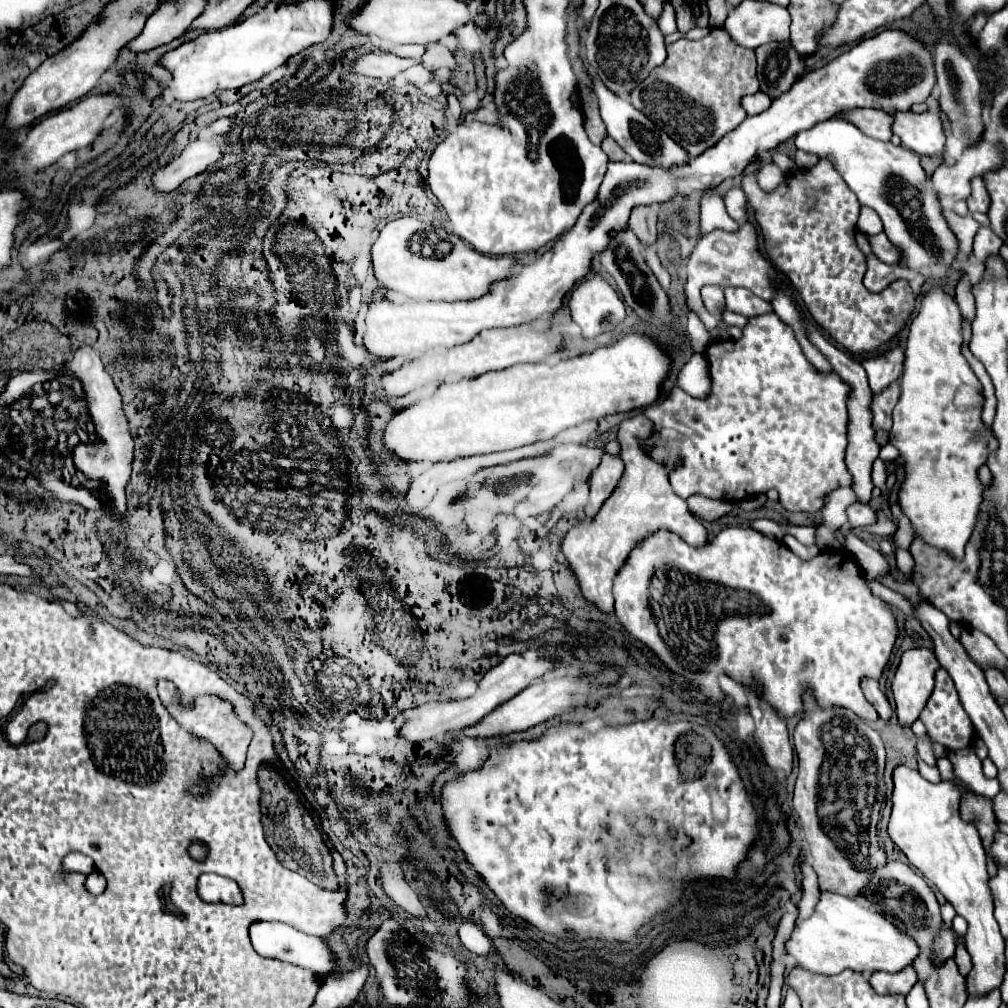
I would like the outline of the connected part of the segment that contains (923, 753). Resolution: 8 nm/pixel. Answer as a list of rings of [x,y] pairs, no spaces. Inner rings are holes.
[[[918,738],[916,742],[918,742],[918,744],[916,744],[916,748],[918,748],[918,754],[920,754],[920,758],[922,758],[926,764],[930,764],[930,766],[936,766],[936,756],[934,756],[934,750],[932,750],[932,744],[930,744],[930,740],[928,740],[928,738]]]

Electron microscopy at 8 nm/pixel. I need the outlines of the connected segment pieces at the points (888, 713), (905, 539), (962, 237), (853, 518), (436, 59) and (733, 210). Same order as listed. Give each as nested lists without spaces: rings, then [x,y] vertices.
[[[864,680],[864,682],[862,682],[862,690],[864,690],[864,696],[868,698],[868,702],[876,708],[878,716],[880,716],[884,722],[888,722],[888,720],[892,718],[892,708],[890,708],[886,696],[882,694],[882,690],[878,688],[878,682],[876,682],[876,680],[872,680],[872,682],[870,682],[870,680]]]
[[[890,503],[890,510],[897,521],[897,532],[893,538],[893,544],[895,548],[908,549],[914,540],[914,528],[897,503]]]
[[[948,208],[942,210],[942,216],[946,218],[950,230],[954,232],[954,236],[958,240],[958,254],[956,254],[956,258],[966,258],[966,260],[972,258],[973,239],[979,229],[979,224],[972,220],[970,216],[966,216],[966,218],[956,216]]]
[[[852,504],[848,508],[848,520],[852,528],[862,528],[868,524],[876,524],[876,512],[868,504]]]
[[[434,42],[434,44],[428,46],[426,54],[422,56],[422,64],[430,72],[436,72],[440,68],[448,68],[448,70],[456,70],[458,68],[452,52],[442,42]]]
[[[732,188],[726,196],[724,196],[724,204],[726,210],[730,214],[730,218],[734,218],[736,222],[748,222],[748,206],[746,206],[746,194],[740,188]]]

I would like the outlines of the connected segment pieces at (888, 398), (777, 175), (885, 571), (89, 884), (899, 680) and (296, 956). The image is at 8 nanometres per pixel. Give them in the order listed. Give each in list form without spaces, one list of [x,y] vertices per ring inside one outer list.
[[[900,380],[892,382],[892,386],[884,388],[882,392],[872,394],[872,426],[875,431],[890,432],[890,428],[892,428],[892,408],[896,406],[898,398],[900,398]]]
[[[768,163],[760,167],[756,176],[761,189],[771,192],[780,184],[785,175],[774,163]]]
[[[846,534],[846,550],[852,552],[860,560],[860,566],[864,568],[864,574],[870,580],[878,580],[878,578],[890,574],[890,566],[888,566],[888,560],[884,558],[884,554],[874,550],[872,546],[868,546],[858,536]]]
[[[92,872],[86,880],[86,888],[92,892],[92,894],[102,894],[106,890],[106,878],[100,874],[100,872]]]
[[[912,648],[902,654],[892,682],[896,712],[902,726],[910,726],[920,716],[934,690],[934,674],[938,668],[940,662],[930,648]]]
[[[256,922],[256,924],[252,924],[250,940],[252,940],[254,950],[260,956],[282,960],[282,962],[292,962],[302,968],[312,968],[318,976],[328,976],[328,974],[336,972],[336,956],[332,952],[332,946],[324,938],[304,934],[284,922]]]

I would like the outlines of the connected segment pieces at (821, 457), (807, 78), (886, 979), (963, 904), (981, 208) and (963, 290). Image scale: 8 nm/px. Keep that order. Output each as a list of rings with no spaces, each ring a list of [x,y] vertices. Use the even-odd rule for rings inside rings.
[[[764,314],[764,316],[756,316],[750,318],[748,326],[744,328],[744,336],[742,340],[728,340],[728,342],[714,342],[708,346],[706,350],[706,358],[710,358],[710,376],[712,376],[712,390],[706,398],[692,398],[690,394],[686,394],[682,388],[672,388],[670,396],[664,402],[652,404],[648,408],[642,410],[644,416],[648,416],[650,422],[654,422],[652,434],[644,440],[644,452],[658,464],[668,464],[668,474],[670,474],[670,484],[674,488],[674,492],[680,498],[688,498],[692,494],[702,494],[706,498],[718,498],[718,500],[742,500],[748,496],[756,496],[756,494],[766,494],[768,490],[778,490],[780,494],[780,504],[784,510],[788,512],[806,512],[806,514],[816,514],[820,512],[820,508],[826,502],[828,492],[842,488],[842,486],[852,486],[852,474],[846,468],[844,456],[846,456],[846,446],[848,446],[848,396],[850,396],[850,386],[846,382],[842,382],[842,378],[836,372],[820,372],[816,370],[808,358],[804,356],[804,352],[800,350],[800,344],[796,342],[796,336],[792,334],[790,326],[784,326],[784,322],[780,322],[780,318],[776,318],[776,314]],[[674,458],[682,458],[680,466],[674,466],[672,460]]]
[[[884,30],[884,32],[880,32],[880,34],[872,36],[872,38],[864,38],[864,40],[860,40],[860,44],[856,44],[848,52],[840,54],[832,62],[828,62],[822,68],[816,68],[816,70],[804,74],[792,86],[792,90],[788,90],[786,94],[776,98],[768,110],[764,110],[758,116],[748,116],[736,130],[728,132],[716,146],[704,150],[704,154],[700,154],[696,158],[690,158],[688,164],[684,164],[684,166],[672,166],[672,170],[664,170],[664,168],[644,166],[644,164],[638,164],[638,162],[610,162],[608,164],[608,172],[604,176],[604,182],[600,184],[596,200],[590,202],[582,210],[582,214],[576,220],[576,224],[572,226],[572,230],[562,234],[556,240],[556,244],[548,252],[544,252],[534,264],[522,266],[522,270],[512,274],[508,280],[492,284],[490,294],[486,294],[486,296],[482,296],[478,300],[466,300],[466,302],[402,302],[402,304],[396,304],[396,302],[388,300],[388,298],[370,302],[366,318],[364,318],[364,322],[370,324],[366,334],[364,334],[364,346],[372,354],[382,356],[382,358],[394,358],[394,356],[414,358],[414,356],[430,350],[430,348],[436,348],[436,346],[466,344],[476,334],[480,334],[482,330],[488,330],[488,328],[518,326],[518,324],[524,324],[524,322],[532,322],[532,320],[544,316],[546,312],[552,316],[562,306],[564,296],[574,288],[574,284],[590,274],[592,260],[608,248],[608,242],[612,240],[612,234],[628,230],[628,218],[630,218],[630,212],[636,206],[662,204],[662,202],[676,200],[676,198],[688,198],[692,192],[704,192],[704,190],[716,188],[726,178],[742,176],[744,168],[748,164],[752,164],[762,152],[774,150],[778,144],[786,142],[788,138],[796,136],[798,132],[810,130],[814,124],[824,122],[824,120],[828,120],[832,116],[838,116],[838,114],[842,114],[846,110],[852,110],[852,108],[880,108],[880,110],[884,110],[888,114],[906,112],[914,104],[926,102],[926,98],[930,96],[930,92],[934,88],[934,82],[936,82],[934,56],[916,36],[904,34],[900,30]]]
[[[906,968],[902,972],[890,974],[890,972],[874,972],[870,978],[870,986],[878,994],[900,994],[908,996],[912,986],[918,982],[918,974],[914,968]]]
[[[898,766],[894,770],[894,794],[892,794],[892,816],[888,824],[890,838],[898,844],[898,848],[908,856],[910,864],[914,864],[940,892],[942,896],[954,906],[956,914],[968,922],[966,932],[966,948],[972,958],[972,970],[966,976],[966,994],[968,996],[986,996],[992,990],[1002,986],[1004,972],[1006,972],[1006,956],[1002,946],[1002,936],[998,930],[998,922],[994,918],[994,900],[988,888],[988,872],[986,872],[986,852],[982,848],[982,840],[974,824],[966,824],[960,818],[960,796],[962,792],[948,782],[932,784],[920,776],[918,770]]]
[[[980,176],[972,178],[972,194],[966,198],[966,204],[970,212],[988,212],[990,198],[988,198],[988,192],[984,190],[984,182]]]
[[[962,274],[956,284],[956,302],[962,310],[962,316],[972,320],[976,314],[976,308],[974,308],[974,294],[972,294],[972,284],[970,284],[968,274]]]

